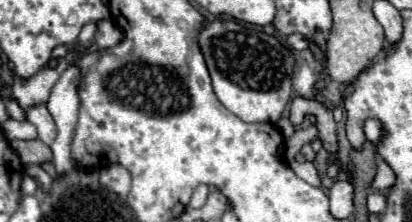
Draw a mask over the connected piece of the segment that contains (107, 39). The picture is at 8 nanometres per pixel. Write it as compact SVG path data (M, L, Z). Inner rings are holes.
M108 18L108 20L102 20L98 24L98 30L96 30L96 44L100 50L106 50L106 48L112 48L116 46L118 42L122 42L124 34L122 30Z

